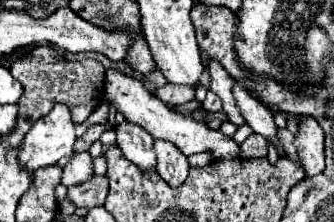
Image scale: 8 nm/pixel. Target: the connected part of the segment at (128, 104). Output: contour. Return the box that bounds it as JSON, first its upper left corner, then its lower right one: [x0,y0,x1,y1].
[106,69,240,159]

